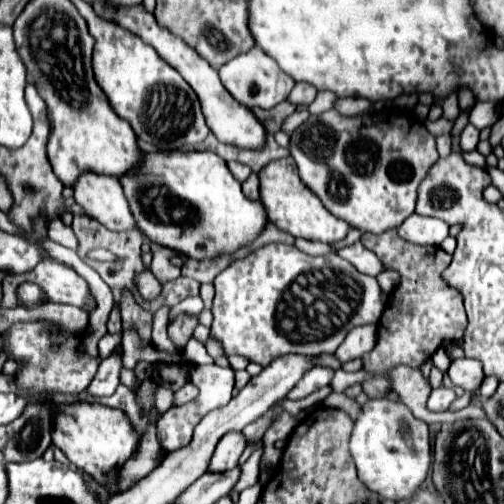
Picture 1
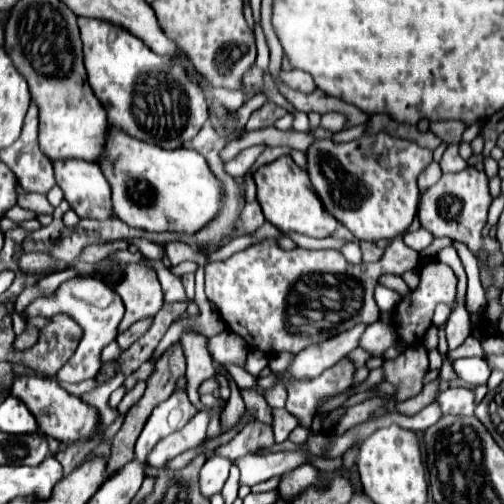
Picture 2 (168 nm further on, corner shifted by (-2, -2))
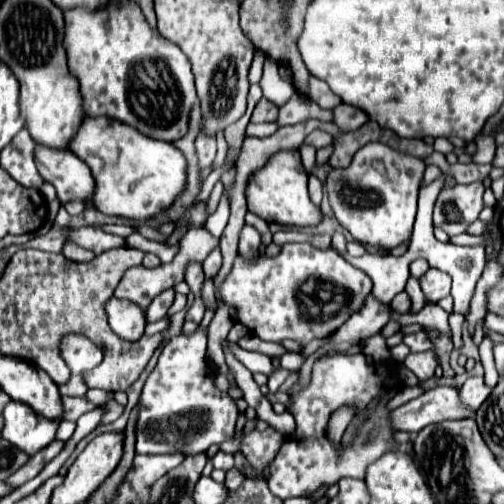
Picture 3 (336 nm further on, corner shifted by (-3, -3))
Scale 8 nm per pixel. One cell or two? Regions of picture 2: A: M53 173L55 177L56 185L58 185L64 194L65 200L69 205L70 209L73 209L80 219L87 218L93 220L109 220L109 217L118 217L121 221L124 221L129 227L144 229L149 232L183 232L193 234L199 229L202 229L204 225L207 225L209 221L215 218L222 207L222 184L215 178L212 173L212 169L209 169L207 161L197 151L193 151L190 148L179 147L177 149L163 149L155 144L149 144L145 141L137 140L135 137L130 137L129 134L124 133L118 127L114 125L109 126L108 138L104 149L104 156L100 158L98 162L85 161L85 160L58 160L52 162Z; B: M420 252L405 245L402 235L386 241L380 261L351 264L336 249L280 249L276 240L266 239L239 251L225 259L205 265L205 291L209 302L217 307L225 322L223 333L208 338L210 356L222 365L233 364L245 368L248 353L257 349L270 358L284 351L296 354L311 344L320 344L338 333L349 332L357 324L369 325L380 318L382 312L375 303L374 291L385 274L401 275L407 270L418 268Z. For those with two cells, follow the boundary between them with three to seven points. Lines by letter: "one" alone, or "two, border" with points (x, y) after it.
A: two, border (97, 162), (96, 164), (109, 185), (113, 215)
B: two, border (226, 328), (238, 334), (250, 349)

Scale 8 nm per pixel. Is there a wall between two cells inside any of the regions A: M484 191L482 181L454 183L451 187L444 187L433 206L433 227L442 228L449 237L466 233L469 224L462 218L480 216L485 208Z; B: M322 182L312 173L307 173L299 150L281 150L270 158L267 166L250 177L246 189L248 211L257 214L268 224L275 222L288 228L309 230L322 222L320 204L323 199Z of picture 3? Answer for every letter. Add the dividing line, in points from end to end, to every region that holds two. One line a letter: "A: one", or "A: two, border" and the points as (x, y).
A: one
B: two, border (309, 173), (307, 176), (307, 194), (318, 206)

